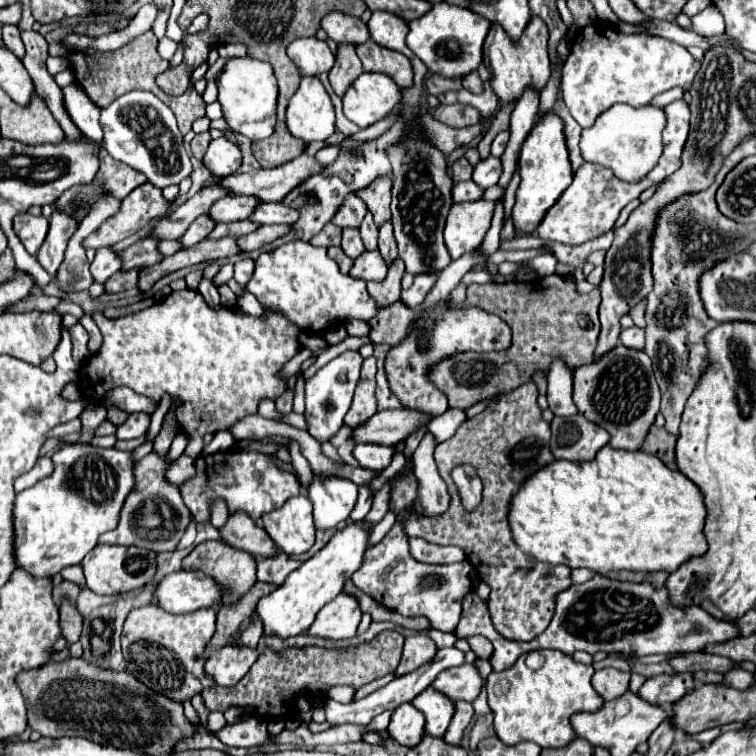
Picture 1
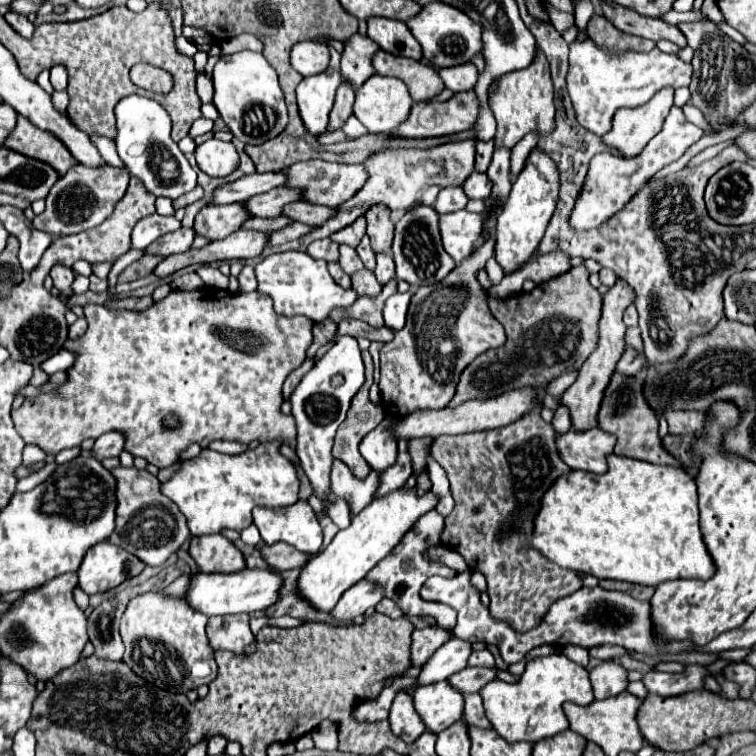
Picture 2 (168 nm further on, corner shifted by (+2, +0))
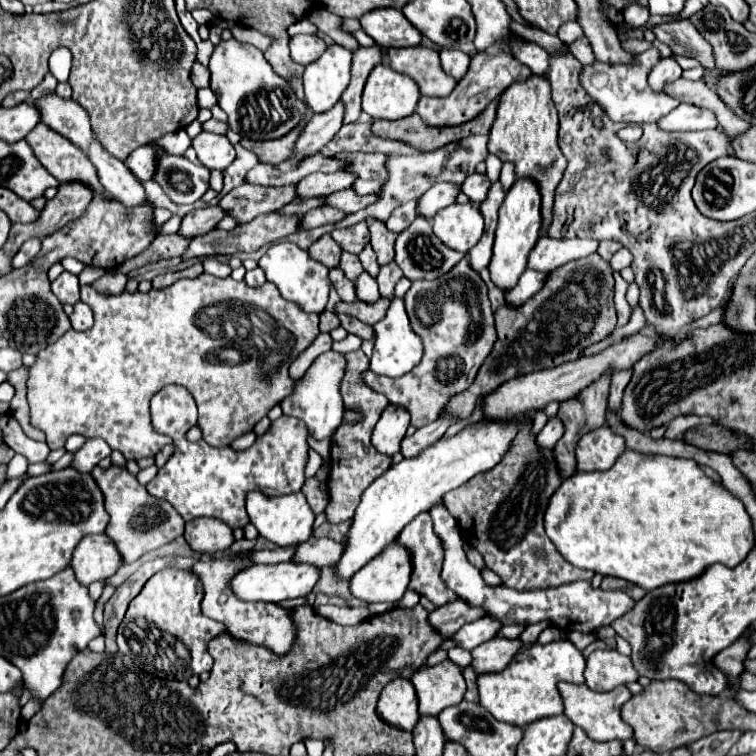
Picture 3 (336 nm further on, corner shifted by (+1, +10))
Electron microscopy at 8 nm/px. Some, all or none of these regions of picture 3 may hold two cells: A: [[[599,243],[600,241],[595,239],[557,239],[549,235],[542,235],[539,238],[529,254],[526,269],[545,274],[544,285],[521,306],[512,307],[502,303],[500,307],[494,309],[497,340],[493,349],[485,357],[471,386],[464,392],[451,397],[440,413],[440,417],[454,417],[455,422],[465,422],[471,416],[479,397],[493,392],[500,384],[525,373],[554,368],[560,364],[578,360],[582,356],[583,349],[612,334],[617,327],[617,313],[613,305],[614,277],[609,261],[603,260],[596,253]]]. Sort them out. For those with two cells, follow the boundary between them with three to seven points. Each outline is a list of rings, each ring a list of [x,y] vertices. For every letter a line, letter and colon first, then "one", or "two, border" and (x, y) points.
A: two, border (595, 253), (593, 252), (585, 257), (567, 261), (563, 265), (552, 269), (546, 275)

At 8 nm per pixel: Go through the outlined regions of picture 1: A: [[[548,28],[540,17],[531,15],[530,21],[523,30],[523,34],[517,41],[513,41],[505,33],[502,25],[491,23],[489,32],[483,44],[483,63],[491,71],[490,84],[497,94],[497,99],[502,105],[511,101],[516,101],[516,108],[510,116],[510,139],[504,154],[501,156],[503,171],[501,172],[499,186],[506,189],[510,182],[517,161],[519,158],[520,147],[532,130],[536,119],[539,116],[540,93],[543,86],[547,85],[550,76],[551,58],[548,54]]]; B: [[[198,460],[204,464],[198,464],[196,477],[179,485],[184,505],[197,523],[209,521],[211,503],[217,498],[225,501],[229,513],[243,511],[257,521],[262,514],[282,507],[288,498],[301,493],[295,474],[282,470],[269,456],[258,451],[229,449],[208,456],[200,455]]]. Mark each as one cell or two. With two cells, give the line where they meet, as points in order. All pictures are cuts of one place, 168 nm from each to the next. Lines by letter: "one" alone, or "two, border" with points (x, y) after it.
A: two, border (538, 92), (531, 87), (527, 87), (517, 101)
B: one

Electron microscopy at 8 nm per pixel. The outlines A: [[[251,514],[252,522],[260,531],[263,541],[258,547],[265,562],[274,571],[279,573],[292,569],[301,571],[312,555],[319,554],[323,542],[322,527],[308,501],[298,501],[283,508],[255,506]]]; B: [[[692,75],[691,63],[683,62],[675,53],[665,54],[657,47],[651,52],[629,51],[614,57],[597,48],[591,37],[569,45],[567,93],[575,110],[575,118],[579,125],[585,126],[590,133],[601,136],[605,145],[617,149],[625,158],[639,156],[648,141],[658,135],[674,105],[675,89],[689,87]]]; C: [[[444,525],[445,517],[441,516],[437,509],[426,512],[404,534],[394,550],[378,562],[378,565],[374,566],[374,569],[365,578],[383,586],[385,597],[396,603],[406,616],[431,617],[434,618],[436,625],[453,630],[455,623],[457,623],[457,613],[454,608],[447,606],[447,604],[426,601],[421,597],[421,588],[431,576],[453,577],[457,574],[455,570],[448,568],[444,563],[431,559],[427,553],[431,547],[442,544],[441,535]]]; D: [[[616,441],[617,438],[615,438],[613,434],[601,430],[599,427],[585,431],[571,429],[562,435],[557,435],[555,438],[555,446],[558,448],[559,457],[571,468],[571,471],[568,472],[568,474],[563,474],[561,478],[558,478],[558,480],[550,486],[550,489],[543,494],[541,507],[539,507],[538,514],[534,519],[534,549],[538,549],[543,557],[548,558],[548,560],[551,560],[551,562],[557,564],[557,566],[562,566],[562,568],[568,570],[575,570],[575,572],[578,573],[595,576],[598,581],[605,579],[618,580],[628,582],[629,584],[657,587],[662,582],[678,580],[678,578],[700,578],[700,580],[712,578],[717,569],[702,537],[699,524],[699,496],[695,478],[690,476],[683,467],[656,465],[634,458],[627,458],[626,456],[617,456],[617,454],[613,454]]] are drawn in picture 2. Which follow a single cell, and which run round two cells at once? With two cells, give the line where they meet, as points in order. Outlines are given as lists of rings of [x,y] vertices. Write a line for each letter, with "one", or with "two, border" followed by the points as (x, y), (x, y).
A: two, border (262, 543), (272, 545), (277, 542), (283, 542), (311, 555)
B: two, border (674, 89), (664, 86), (641, 105), (620, 108), (613, 115), (609, 130), (600, 135)
C: one
D: two, border (612, 454), (606, 459), (607, 470), (603, 473), (593, 473), (582, 469), (571, 470)

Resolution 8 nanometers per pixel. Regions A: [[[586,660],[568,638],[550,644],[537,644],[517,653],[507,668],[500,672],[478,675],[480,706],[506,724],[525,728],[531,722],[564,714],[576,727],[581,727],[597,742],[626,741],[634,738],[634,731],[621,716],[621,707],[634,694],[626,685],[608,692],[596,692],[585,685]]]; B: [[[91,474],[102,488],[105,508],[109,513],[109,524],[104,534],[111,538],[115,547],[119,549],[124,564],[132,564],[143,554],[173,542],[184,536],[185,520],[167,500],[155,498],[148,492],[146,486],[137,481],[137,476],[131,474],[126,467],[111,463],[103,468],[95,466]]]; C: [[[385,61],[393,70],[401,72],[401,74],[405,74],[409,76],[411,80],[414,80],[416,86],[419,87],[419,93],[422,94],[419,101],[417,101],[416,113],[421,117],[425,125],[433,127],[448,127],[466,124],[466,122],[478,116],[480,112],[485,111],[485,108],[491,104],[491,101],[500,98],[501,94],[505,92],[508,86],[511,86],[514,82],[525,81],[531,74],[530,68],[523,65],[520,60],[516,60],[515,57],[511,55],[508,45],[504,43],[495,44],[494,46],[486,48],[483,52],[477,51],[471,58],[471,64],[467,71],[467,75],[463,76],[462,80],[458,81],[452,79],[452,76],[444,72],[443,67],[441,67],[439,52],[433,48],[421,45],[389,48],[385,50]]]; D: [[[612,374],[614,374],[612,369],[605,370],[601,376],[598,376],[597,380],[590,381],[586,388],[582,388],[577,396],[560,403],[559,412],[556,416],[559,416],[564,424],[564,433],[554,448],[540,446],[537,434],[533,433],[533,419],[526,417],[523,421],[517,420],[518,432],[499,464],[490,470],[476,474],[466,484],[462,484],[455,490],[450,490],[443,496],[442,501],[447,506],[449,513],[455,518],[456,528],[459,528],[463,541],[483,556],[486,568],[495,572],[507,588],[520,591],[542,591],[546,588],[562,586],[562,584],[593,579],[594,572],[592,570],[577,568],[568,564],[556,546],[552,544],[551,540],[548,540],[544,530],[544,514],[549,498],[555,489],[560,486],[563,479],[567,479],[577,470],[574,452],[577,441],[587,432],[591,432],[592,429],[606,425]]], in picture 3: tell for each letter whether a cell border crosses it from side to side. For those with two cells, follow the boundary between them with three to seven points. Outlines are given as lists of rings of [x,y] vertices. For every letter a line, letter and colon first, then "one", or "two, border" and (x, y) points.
A: two, border (584, 684), (563, 681), (557, 686), (564, 713)
B: one
C: two, border (457, 81), (453, 89), (442, 97), (421, 95)
D: two, border (554, 448), (558, 470), (564, 478)

